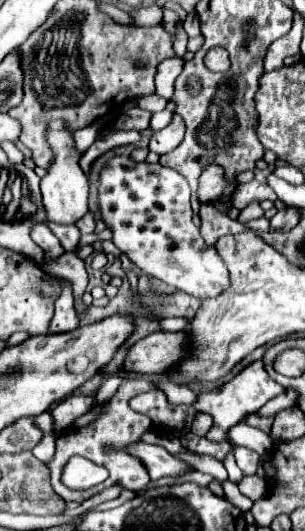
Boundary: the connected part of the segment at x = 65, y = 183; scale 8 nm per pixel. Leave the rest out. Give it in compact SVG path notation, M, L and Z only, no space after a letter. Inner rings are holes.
M63 120L49 122L47 142L53 150L53 160L47 168L45 178L41 180L41 192L43 192L45 210L47 210L47 220L61 222L61 224L75 224L77 218L81 218L89 210L89 204L87 204L89 182L87 182L87 176L83 174L83 170L79 166L81 152L77 152L77 148L75 148L73 130L69 130Z

